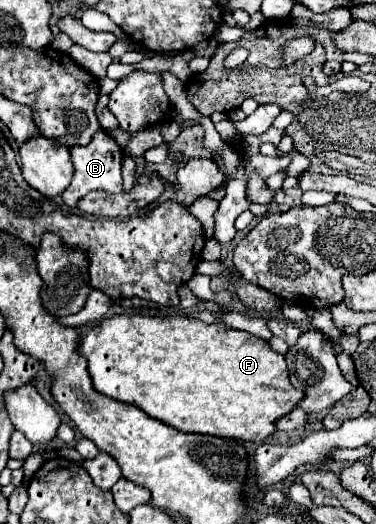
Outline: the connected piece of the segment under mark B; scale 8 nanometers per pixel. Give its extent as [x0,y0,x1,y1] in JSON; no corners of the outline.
[62,130,122,208]

